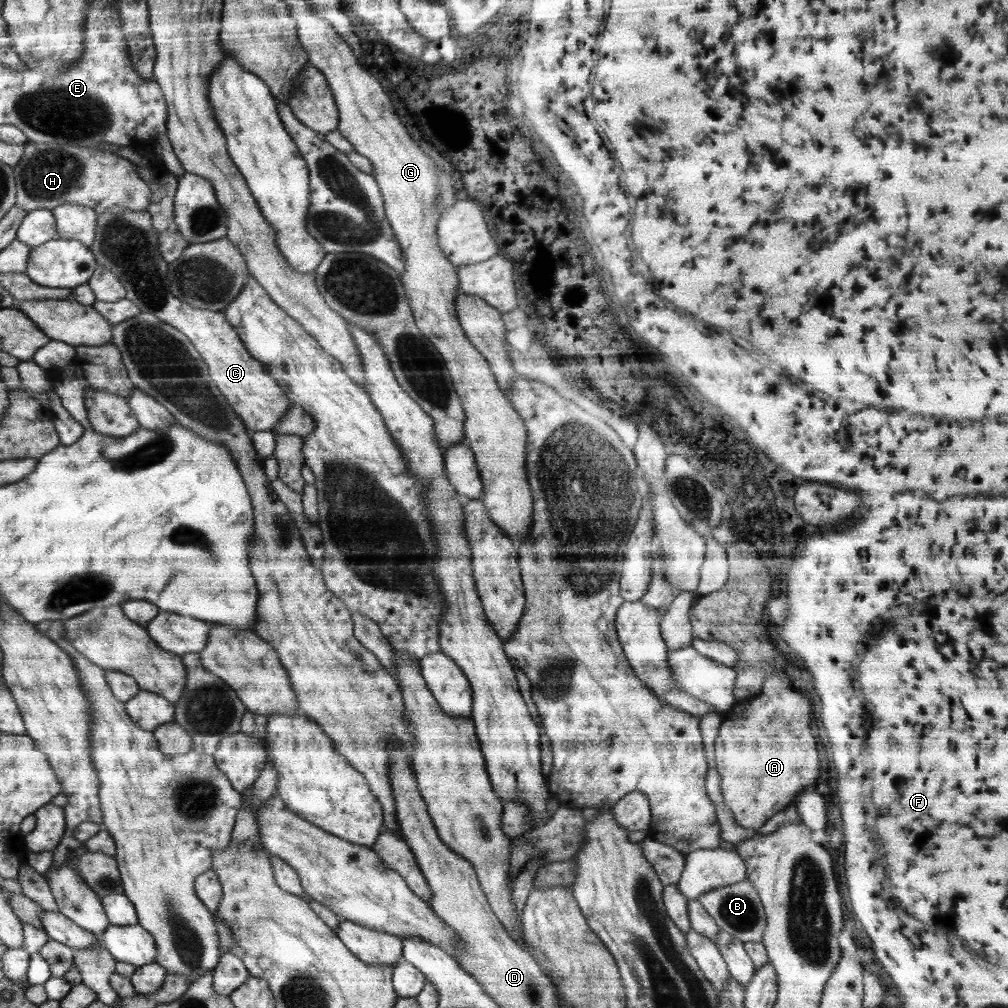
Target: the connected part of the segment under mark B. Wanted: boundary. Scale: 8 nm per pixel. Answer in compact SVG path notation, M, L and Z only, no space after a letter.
M748 880L706 891L697 900L722 931L742 942L762 942L762 935L766 929L766 914L756 888L752 887Z

